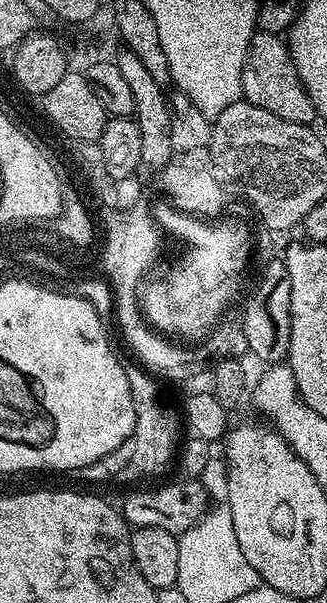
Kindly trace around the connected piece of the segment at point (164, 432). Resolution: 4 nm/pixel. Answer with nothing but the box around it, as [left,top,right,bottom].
[124,362,183,479]

